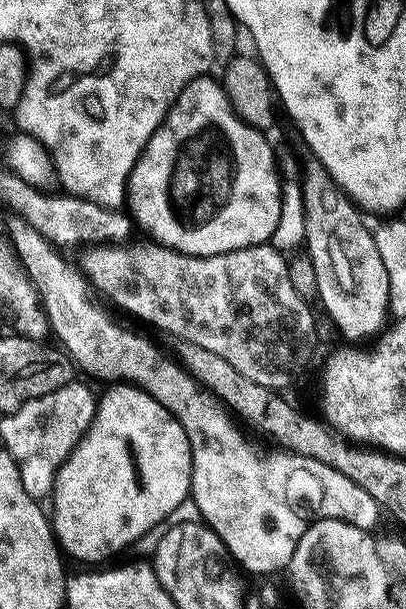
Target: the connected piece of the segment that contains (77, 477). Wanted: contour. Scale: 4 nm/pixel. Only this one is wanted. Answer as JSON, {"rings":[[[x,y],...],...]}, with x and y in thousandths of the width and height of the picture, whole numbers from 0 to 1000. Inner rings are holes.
{"rings":[[[278,629],[266,634],[268,639],[261,642],[259,647],[246,647],[244,657],[239,660],[239,672],[232,677],[232,688],[229,693],[222,695],[219,704],[212,708],[212,711],[202,716],[202,721],[192,726],[192,731],[177,744],[172,744],[170,750],[163,754],[158,762],[153,764],[150,770],[140,777],[140,785],[135,788],[135,796],[131,798],[128,811],[126,811],[126,823],[131,823],[131,842],[126,836],[126,860],[131,864],[131,874],[145,890],[148,900],[158,903],[163,910],[175,908],[180,913],[192,915],[200,921],[249,921],[239,924],[259,924],[266,921],[259,921],[266,918],[266,915],[278,915],[286,911],[286,908],[298,908],[305,905],[308,900],[315,898],[315,895],[328,895],[335,892],[337,887],[345,885],[345,882],[357,882],[365,878],[367,874],[374,872],[377,867],[384,865],[387,860],[394,859],[394,856],[414,857],[419,851],[416,847],[424,846],[426,841],[433,839],[436,834],[443,833],[446,828],[453,826],[453,823],[461,823],[461,818],[468,814],[470,810],[470,798],[475,793],[475,755],[470,754],[470,734],[466,732],[466,722],[461,721],[461,714],[451,708],[451,701],[443,698],[441,693],[419,681],[419,678],[411,675],[411,668],[401,668],[394,665],[392,660],[387,660],[372,647],[367,647],[362,642],[352,642],[350,639],[337,637],[335,632],[325,629]]]}

